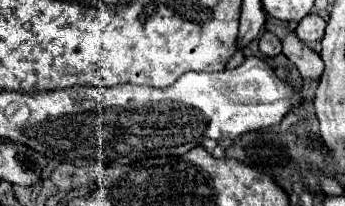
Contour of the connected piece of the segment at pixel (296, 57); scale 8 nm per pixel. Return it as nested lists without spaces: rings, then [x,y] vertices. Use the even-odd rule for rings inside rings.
[[[291,33],[283,39],[283,53],[287,55],[289,61],[295,63],[303,79],[313,79],[313,81],[321,79],[321,71],[325,69],[325,65],[321,63],[321,55],[309,49],[305,43],[301,43],[297,35]]]

